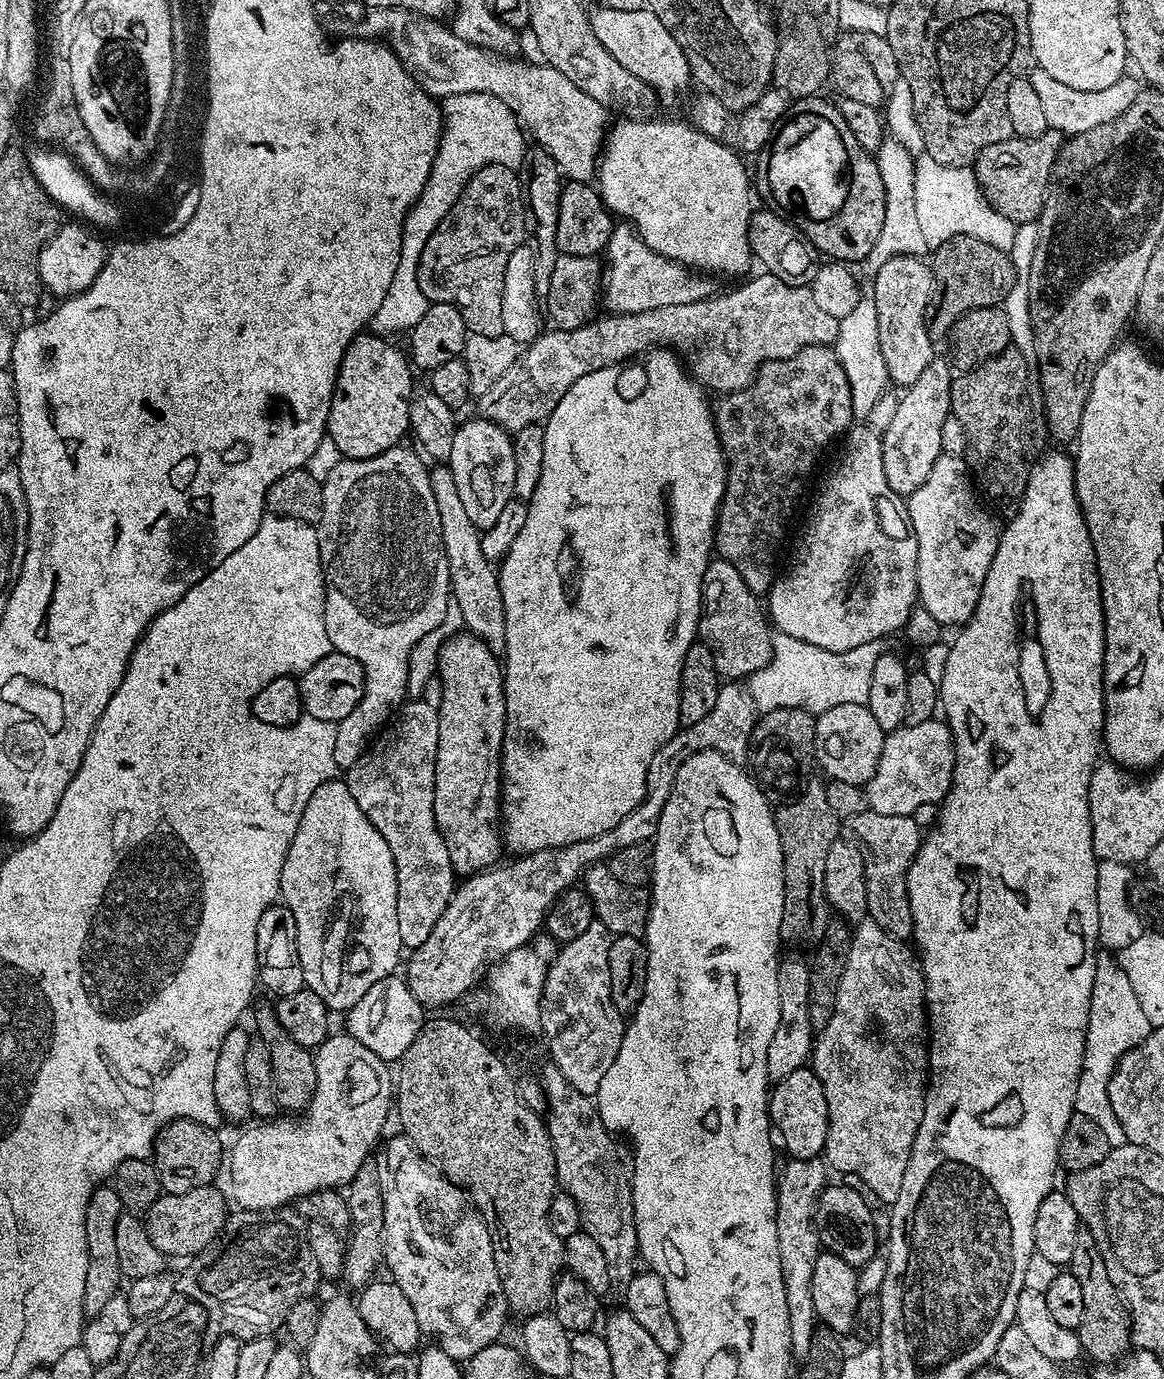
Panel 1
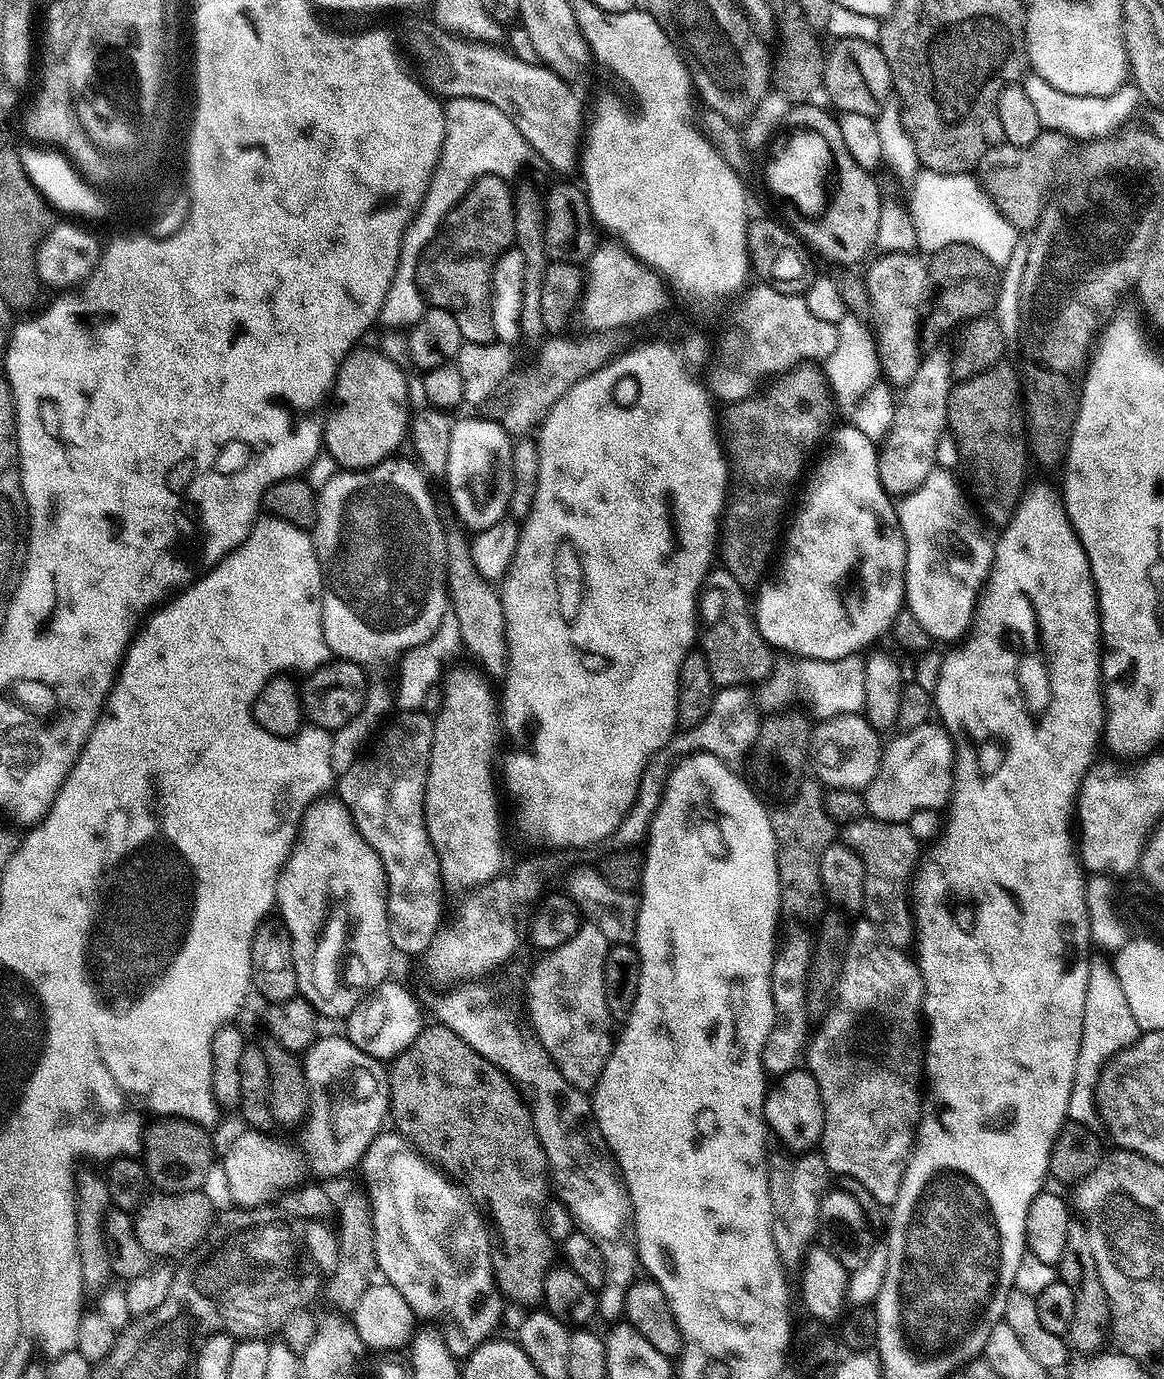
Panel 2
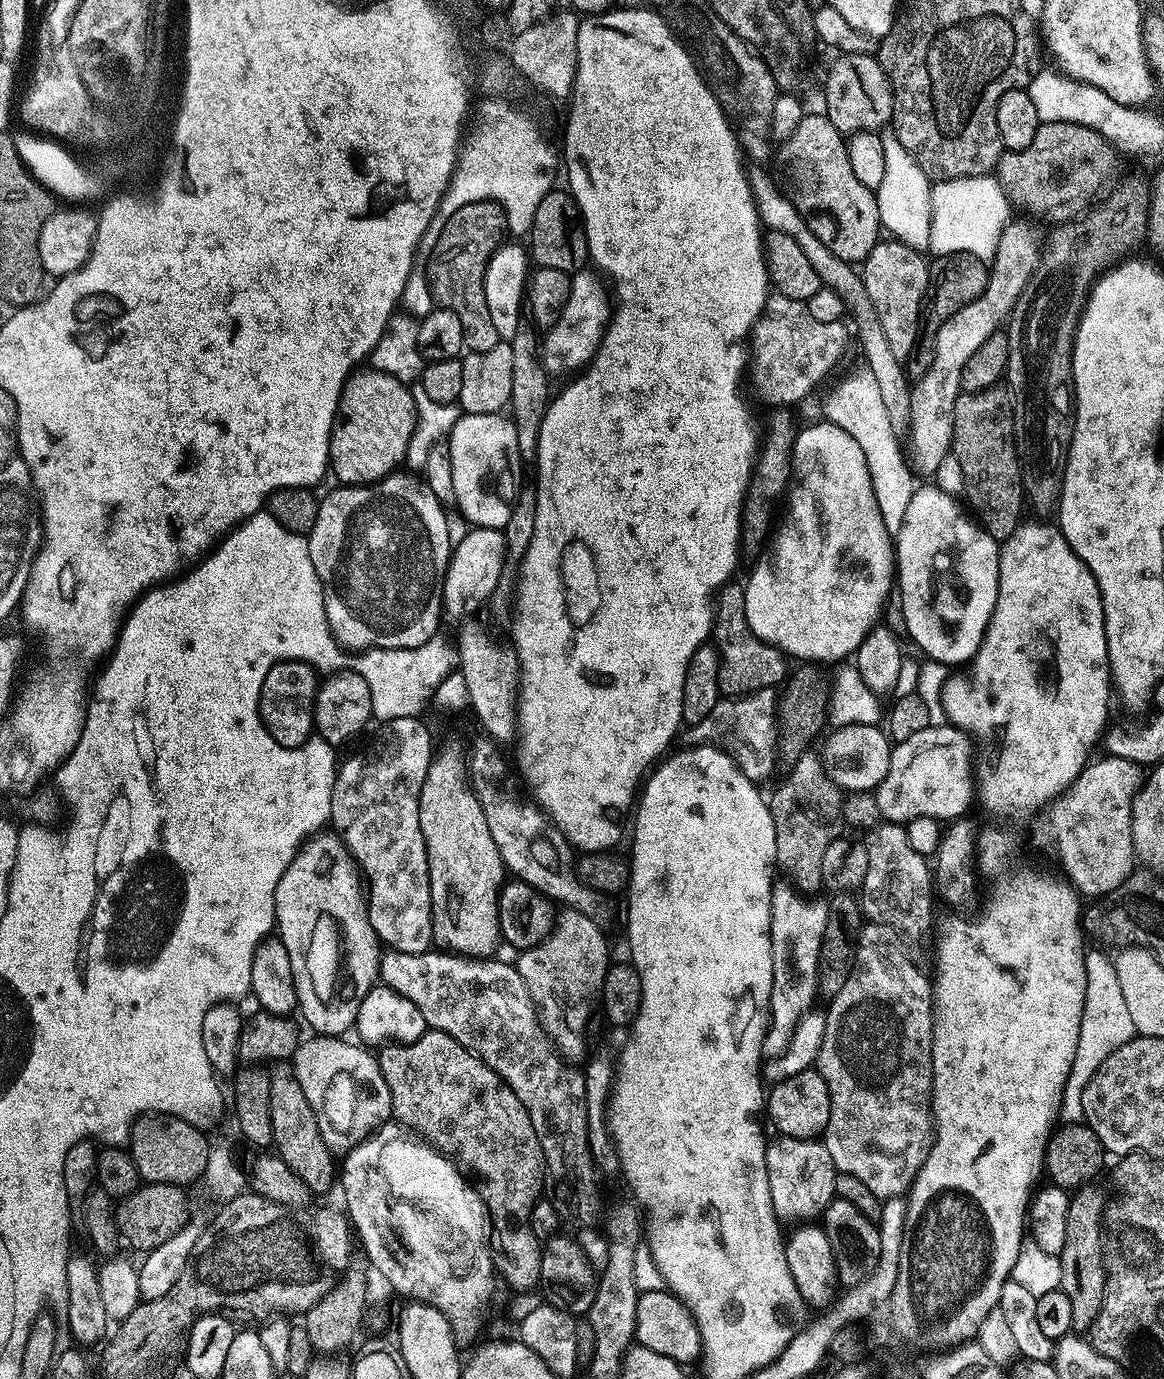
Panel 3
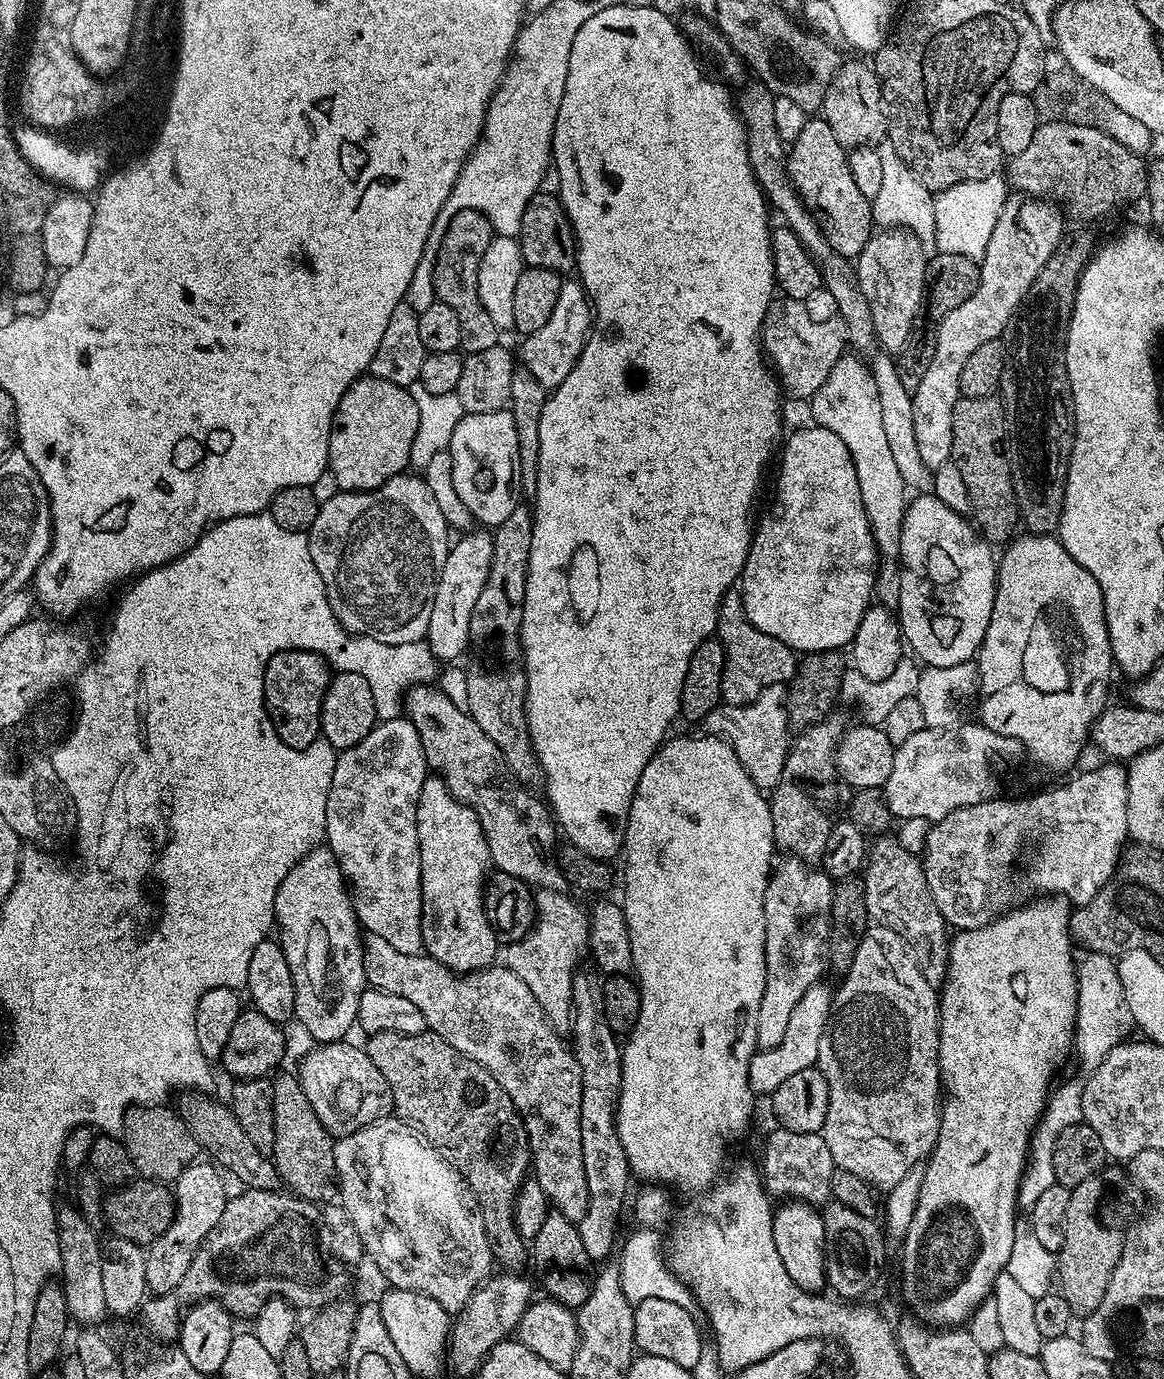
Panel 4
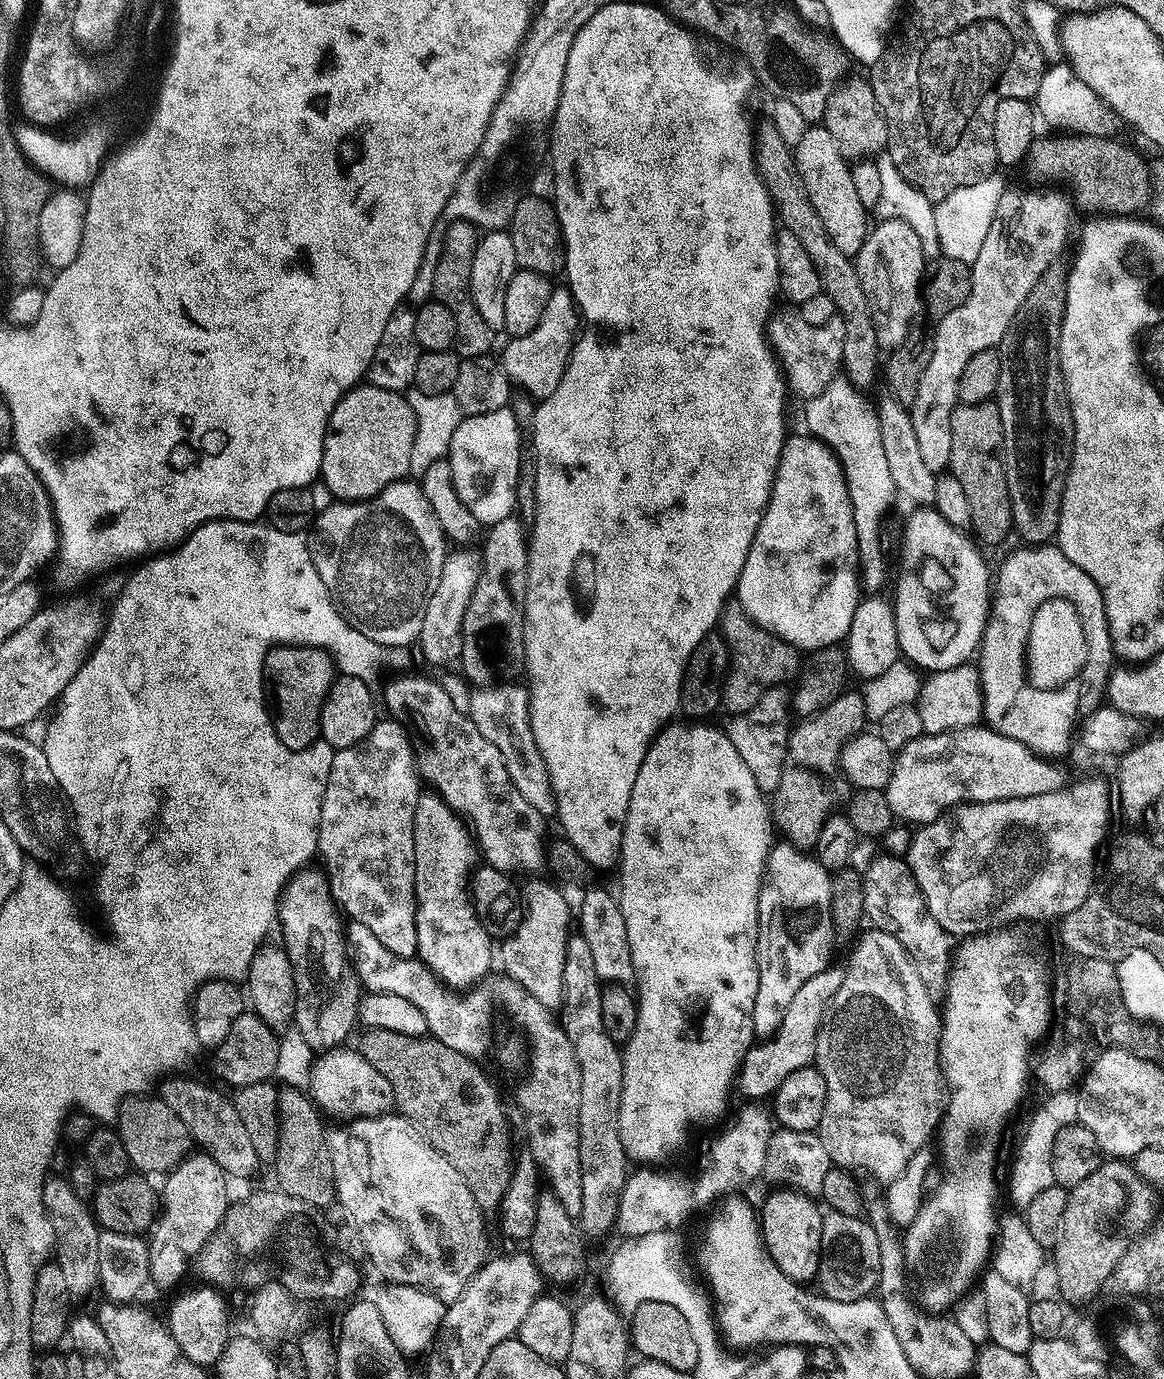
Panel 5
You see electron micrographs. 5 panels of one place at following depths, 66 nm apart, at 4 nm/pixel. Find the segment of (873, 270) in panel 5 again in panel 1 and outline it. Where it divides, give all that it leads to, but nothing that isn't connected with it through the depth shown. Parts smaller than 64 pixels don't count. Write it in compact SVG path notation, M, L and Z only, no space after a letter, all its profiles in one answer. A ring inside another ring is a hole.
M919 255L892 257L882 265L871 281L870 295L877 316L878 342L881 358L885 364L887 379L892 384L907 386L913 384L934 359L934 342L928 337L928 325L924 311L928 308L928 299L933 299L934 285L932 269L919 260Z

